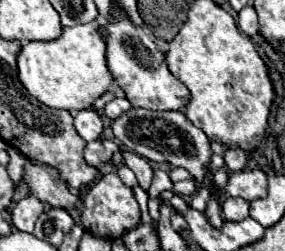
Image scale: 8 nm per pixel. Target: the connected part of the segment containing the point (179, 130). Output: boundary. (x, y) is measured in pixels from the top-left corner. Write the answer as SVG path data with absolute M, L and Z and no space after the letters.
M130 109L124 115L120 115L120 119L112 121L112 131L116 135L116 139L128 149L138 153L140 157L146 157L152 163L170 163L174 167L182 167L186 169L192 179L200 185L200 187L208 187L210 197L206 203L206 217L208 221L220 229L224 219L222 219L222 211L220 211L220 199L214 195L216 191L216 183L214 179L206 179L206 169L210 169L210 159L212 159L212 147L210 147L210 139L204 135L204 131L200 131L198 127L192 125L192 121L180 113L180 111L148 111L148 109Z

